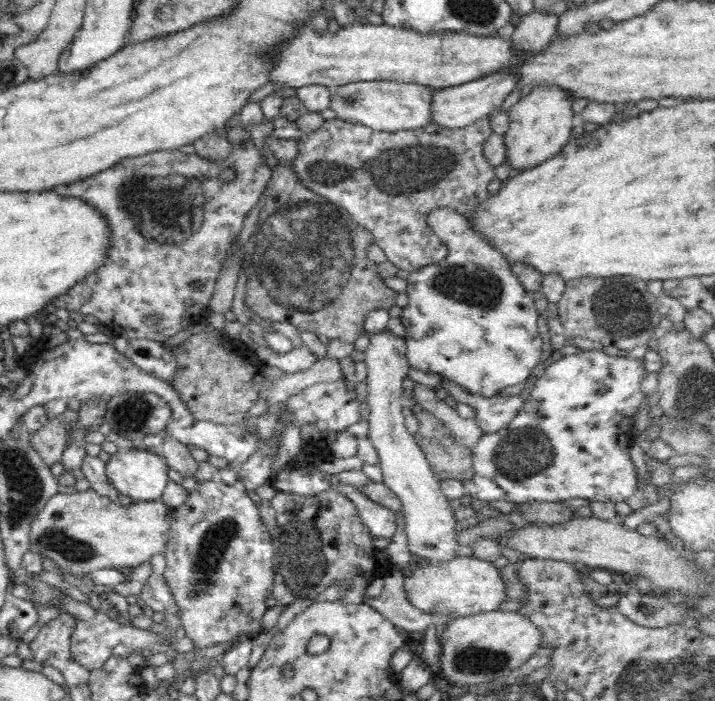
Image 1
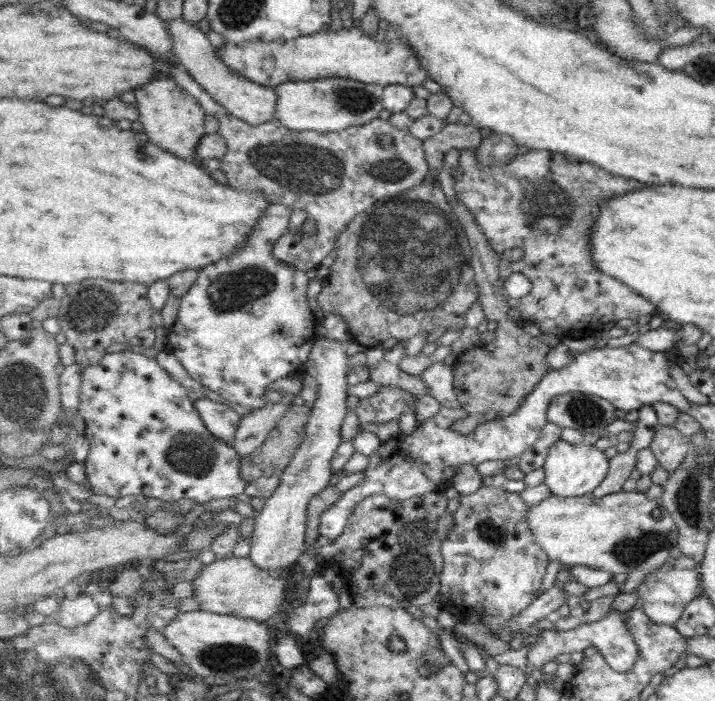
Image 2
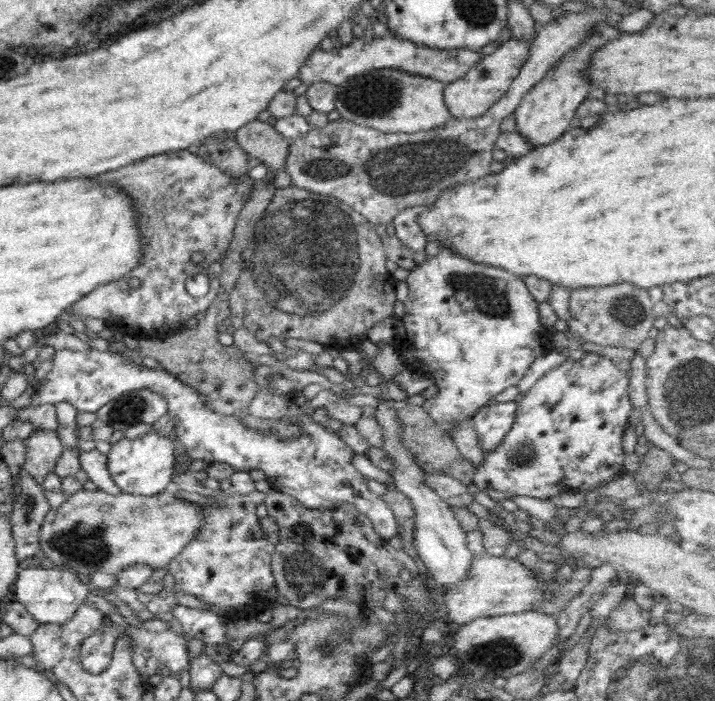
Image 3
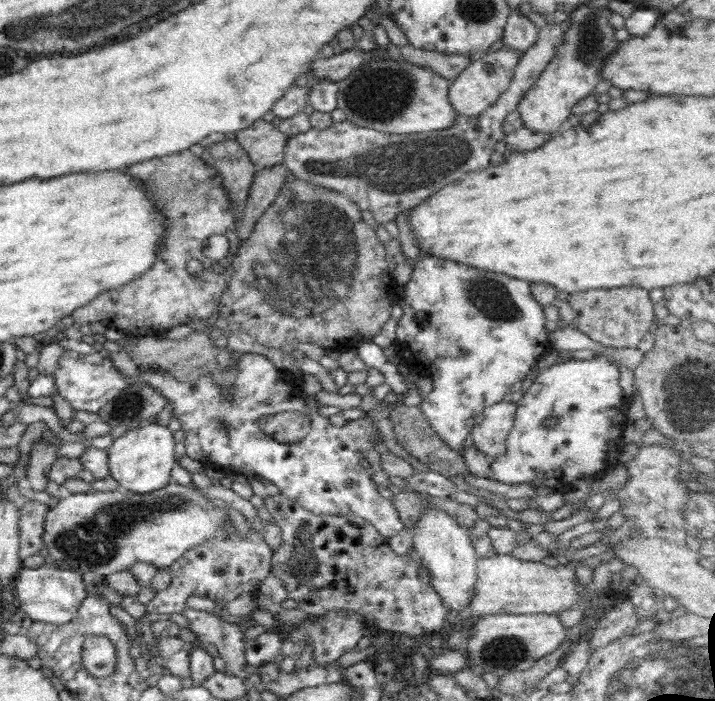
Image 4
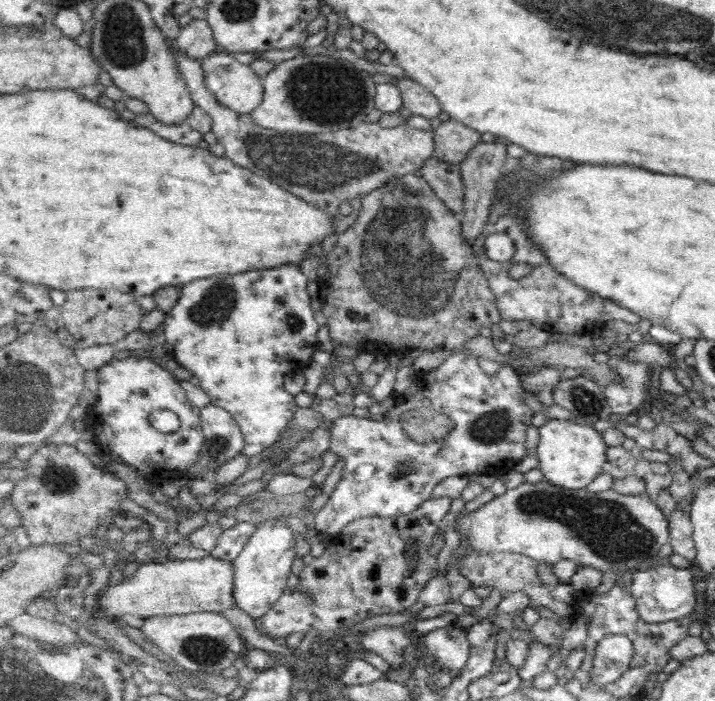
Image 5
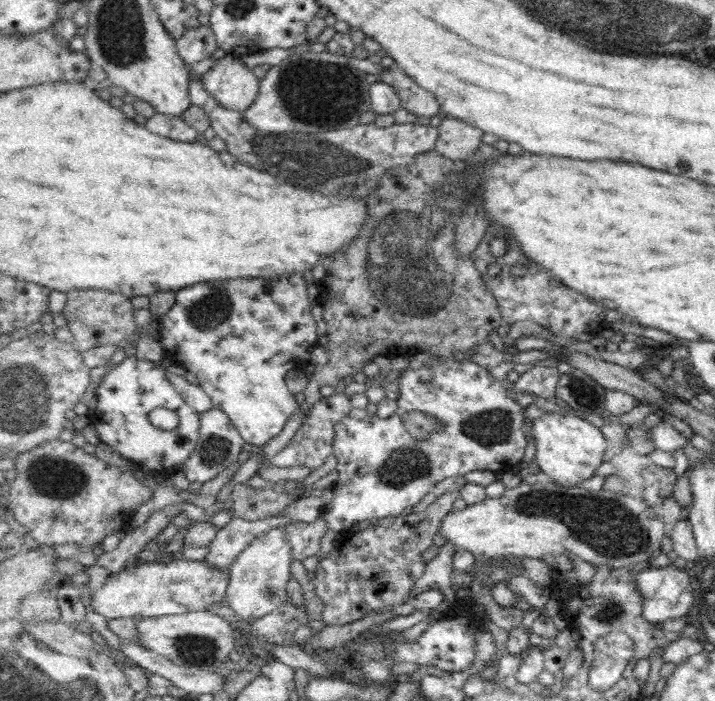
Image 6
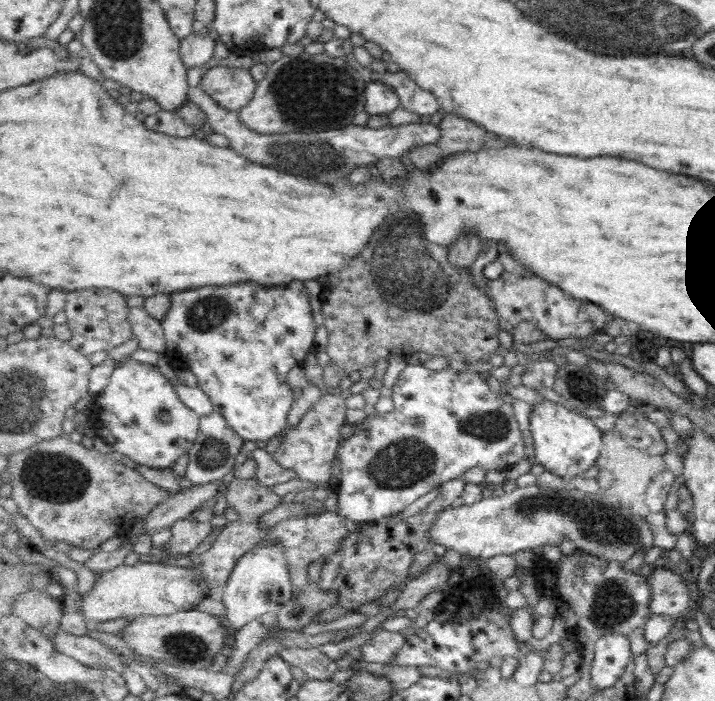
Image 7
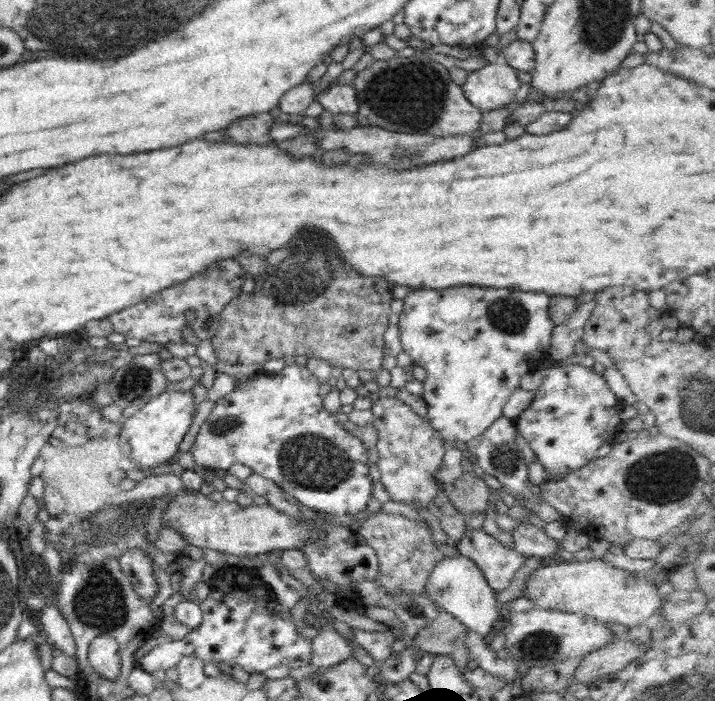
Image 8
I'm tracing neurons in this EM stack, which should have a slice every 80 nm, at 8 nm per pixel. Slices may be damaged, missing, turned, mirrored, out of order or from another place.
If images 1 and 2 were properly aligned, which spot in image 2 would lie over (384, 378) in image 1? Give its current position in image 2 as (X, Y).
(330, 378)

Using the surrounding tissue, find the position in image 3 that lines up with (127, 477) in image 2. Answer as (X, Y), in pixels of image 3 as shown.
(587, 477)

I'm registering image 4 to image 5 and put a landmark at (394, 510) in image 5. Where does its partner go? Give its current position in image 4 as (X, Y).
(320, 510)

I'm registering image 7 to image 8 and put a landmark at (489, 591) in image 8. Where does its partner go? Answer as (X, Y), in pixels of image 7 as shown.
(225, 591)

